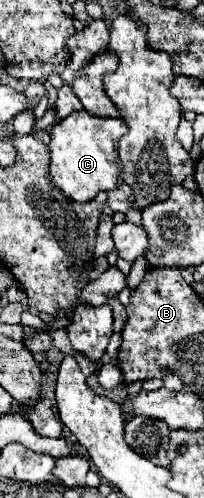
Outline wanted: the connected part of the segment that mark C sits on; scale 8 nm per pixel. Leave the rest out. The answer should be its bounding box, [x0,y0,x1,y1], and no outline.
[49,111,127,203]

